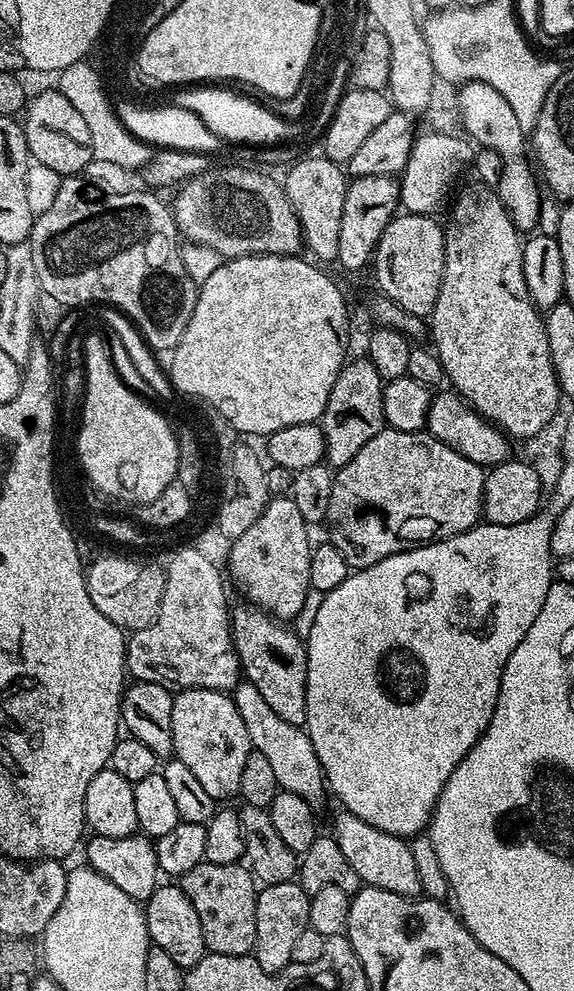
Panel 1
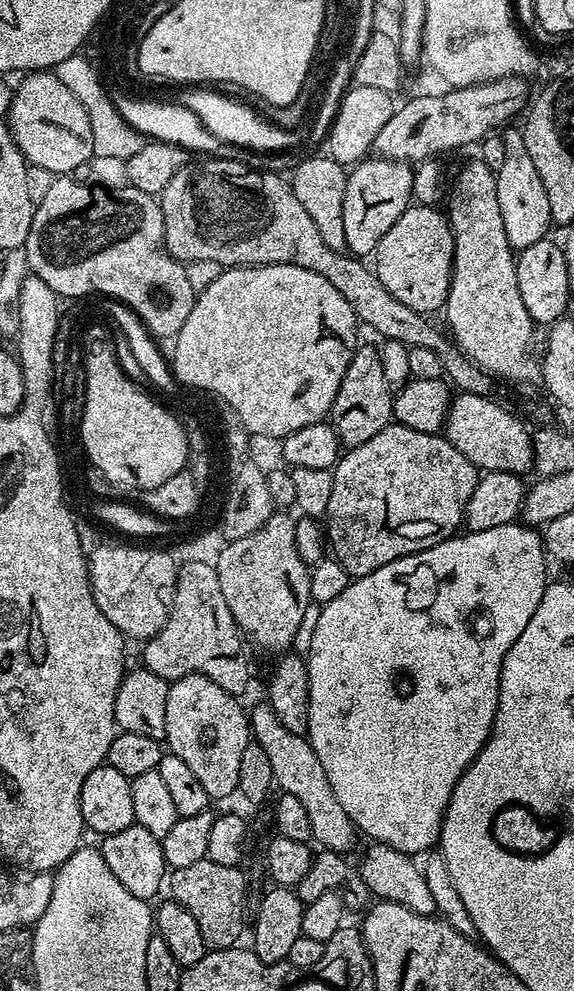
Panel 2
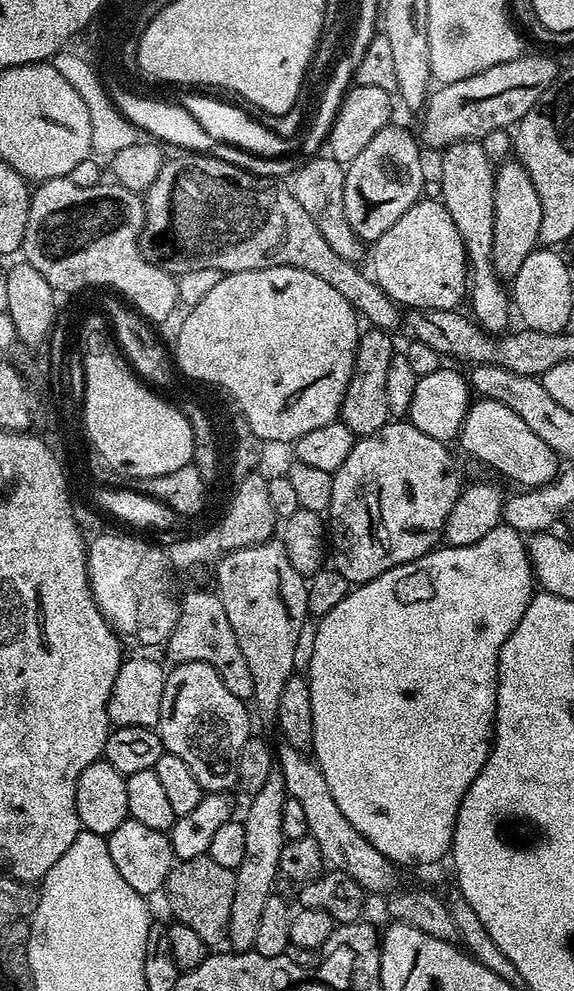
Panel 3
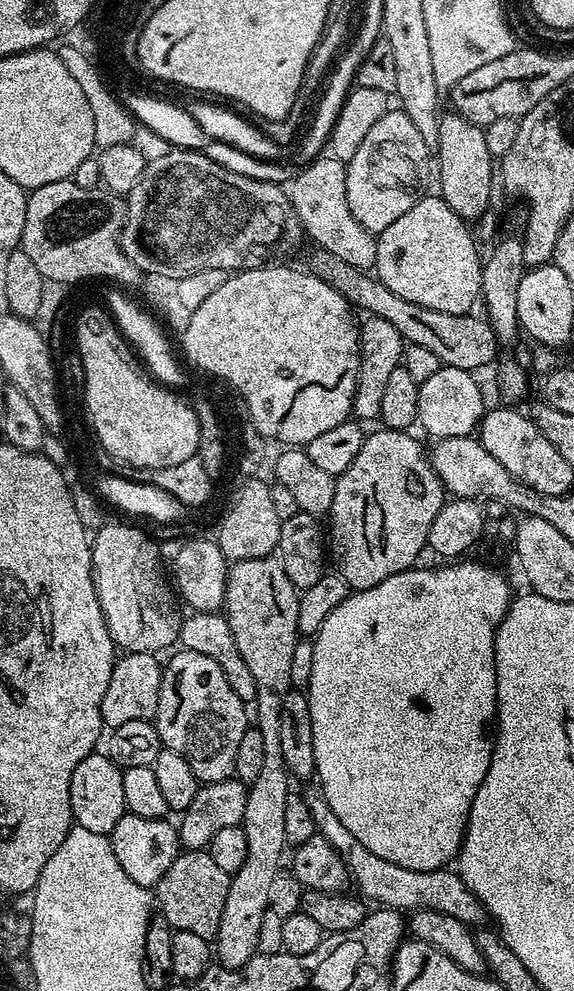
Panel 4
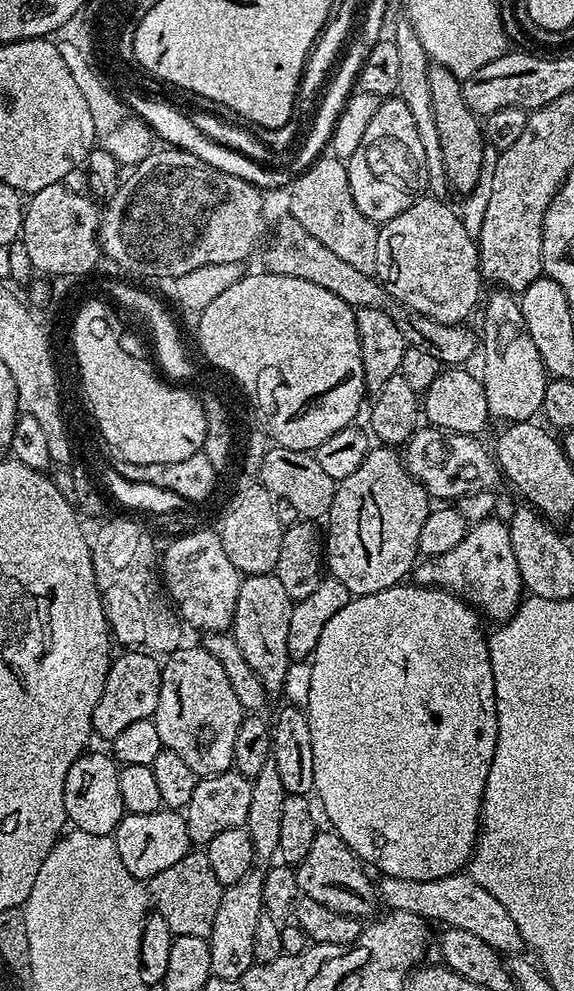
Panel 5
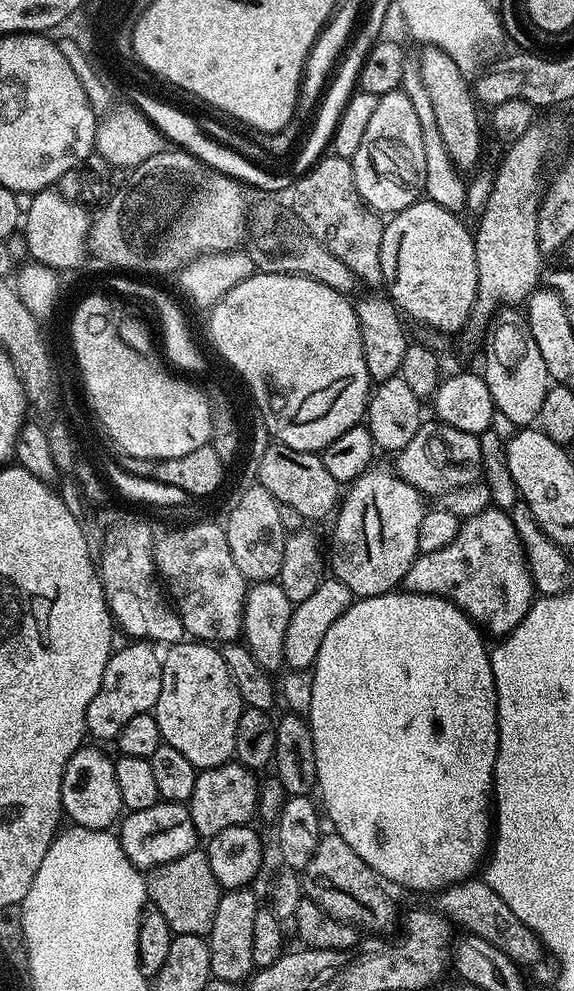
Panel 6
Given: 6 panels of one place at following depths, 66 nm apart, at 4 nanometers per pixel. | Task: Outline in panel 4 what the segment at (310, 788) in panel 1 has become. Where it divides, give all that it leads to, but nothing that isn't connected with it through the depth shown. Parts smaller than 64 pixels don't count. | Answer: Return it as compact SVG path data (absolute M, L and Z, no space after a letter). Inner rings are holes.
M315 794L307 797L310 806L310 816L314 818L314 826L317 833L334 846L334 850L342 858L342 862L348 868L351 881L360 887L359 895L365 901L373 900L373 905L381 908L394 908L401 914L417 912L419 908L436 910L442 914L450 914L450 918L458 918L458 922L469 926L480 926L486 920L484 907L468 888L468 883L461 878L459 871L439 868L433 872L419 872L418 870L406 870L406 866L394 866L394 862L386 862L386 858L378 858L378 854L370 854L346 826L334 814L334 810L328 808L323 795Z

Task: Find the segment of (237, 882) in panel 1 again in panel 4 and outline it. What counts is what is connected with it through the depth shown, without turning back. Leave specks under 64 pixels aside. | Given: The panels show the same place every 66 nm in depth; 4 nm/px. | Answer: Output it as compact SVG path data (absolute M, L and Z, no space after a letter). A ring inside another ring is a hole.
M184 850L154 886L154 904L159 915L164 916L175 931L198 934L198 938L212 942L222 922L222 910L226 906L226 894L230 894L231 881L231 875L221 870L206 850Z

